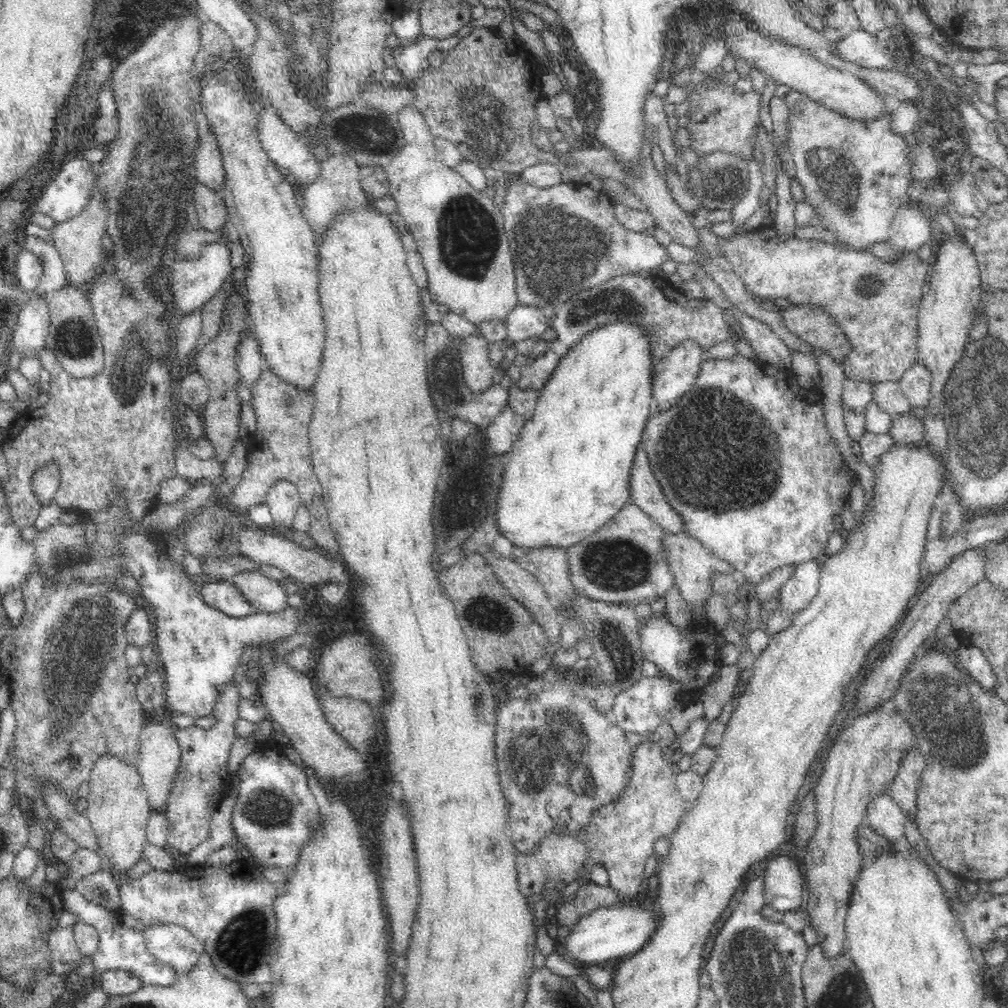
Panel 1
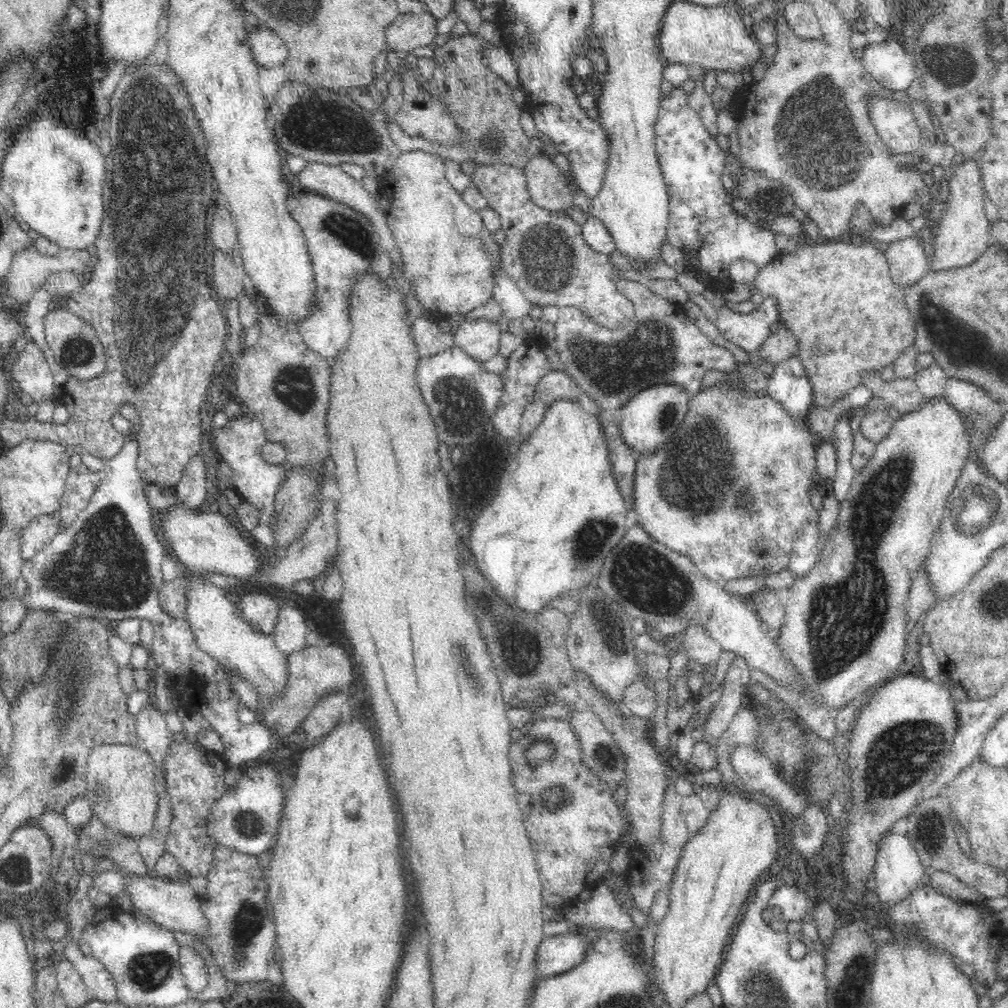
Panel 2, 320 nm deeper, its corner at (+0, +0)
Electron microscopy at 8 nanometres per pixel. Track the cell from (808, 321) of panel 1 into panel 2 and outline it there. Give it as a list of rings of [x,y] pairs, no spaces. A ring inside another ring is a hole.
[[[775,326],[773,332],[760,345],[757,359],[763,359],[774,367],[797,354],[798,339],[785,326]]]

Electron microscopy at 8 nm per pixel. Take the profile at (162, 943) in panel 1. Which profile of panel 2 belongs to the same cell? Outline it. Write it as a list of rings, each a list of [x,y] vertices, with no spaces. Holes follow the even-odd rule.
[[[190,945],[180,946],[179,961],[186,986],[193,994],[202,992],[208,986],[206,959]]]

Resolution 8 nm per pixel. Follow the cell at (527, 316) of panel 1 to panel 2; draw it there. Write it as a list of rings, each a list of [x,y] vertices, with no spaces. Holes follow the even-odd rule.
[[[502,268],[494,274],[494,295],[492,298],[496,301],[509,319],[520,318],[528,315],[531,302],[523,295],[521,289],[517,286]]]

